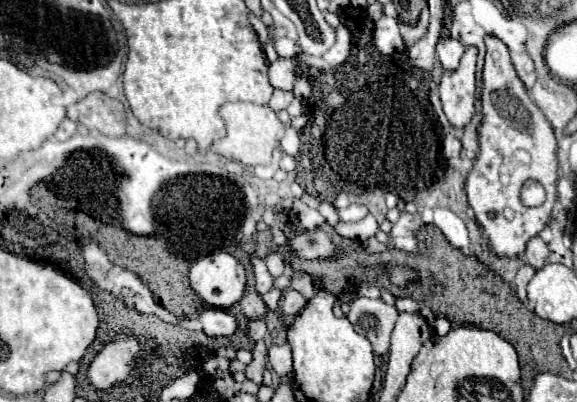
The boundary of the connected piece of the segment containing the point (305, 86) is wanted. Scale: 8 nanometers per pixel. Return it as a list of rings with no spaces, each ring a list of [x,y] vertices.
[[[300,77],[300,81],[294,83],[294,95],[296,95],[298,99],[306,99],[310,93],[312,93],[310,79],[308,79],[308,77]]]

